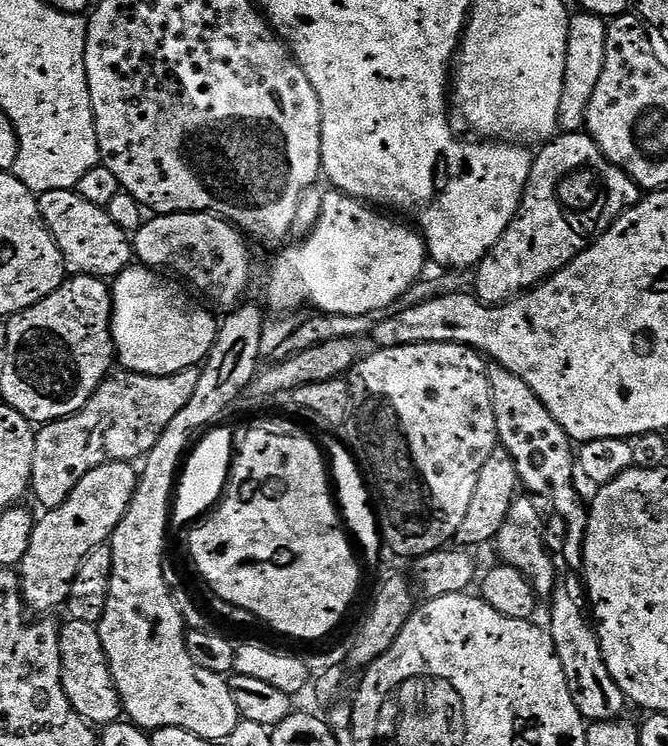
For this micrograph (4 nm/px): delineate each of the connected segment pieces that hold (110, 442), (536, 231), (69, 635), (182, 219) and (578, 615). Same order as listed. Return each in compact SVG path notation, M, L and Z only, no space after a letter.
M187 368L169 376L147 376L116 370L98 386L82 410L72 416L45 424L34 442L31 495L49 510L62 506L69 494L90 470L112 460L139 461L162 438L178 410L194 398L200 368Z
M583 131L565 132L547 141L539 153L535 153L532 170L528 174L528 184L520 208L510 226L498 238L498 242L480 261L476 272L477 300L489 306L499 306L516 299L517 296L533 289L573 260L588 247L591 241L605 232L623 212L628 211L642 199L640 185L632 181L628 173L614 166L602 154L602 150Z
M69 619L60 629L62 686L76 713L93 726L107 726L121 719L120 695L102 646L100 629L95 624Z
M175 212L174 214L166 214L165 216L156 214L151 218L145 219L144 223L141 224L140 229L134 233L134 256L145 268L151 268L153 270L165 270L164 268L169 268L170 271L177 272L186 283L193 284L206 299L213 300L218 307L224 308L223 310L231 310L237 307L237 305L245 299L244 291L247 290L248 283L252 280L252 252L248 249L247 243L249 244L249 241L246 239L244 233L241 232L235 224L222 219L222 217L216 215L214 212Z
M564 586L557 587L556 591L552 593L550 603L552 603L552 609L549 610L548 616L552 621L546 624L546 630L552 636L554 650L558 650L558 658L562 662L562 670L566 674L566 686L570 686L570 698L574 698L574 706L578 706L578 710L588 722L615 720L623 717L625 715L624 704L626 705L625 694L618 686L618 682L614 682L614 678L606 666L604 655L600 649L600 639L596 636L596 629L585 605L583 608L576 601L575 594Z

